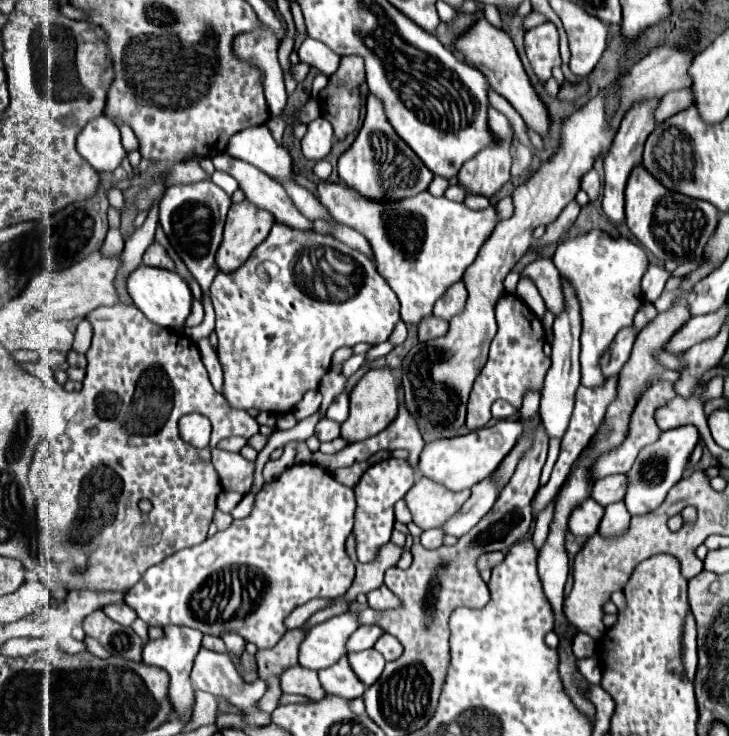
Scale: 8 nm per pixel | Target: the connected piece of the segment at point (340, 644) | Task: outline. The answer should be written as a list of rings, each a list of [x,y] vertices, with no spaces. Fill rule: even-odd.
[[[346,611],[324,623],[314,625],[300,645],[300,665],[306,669],[326,669],[348,655],[346,643],[360,627],[360,613]]]

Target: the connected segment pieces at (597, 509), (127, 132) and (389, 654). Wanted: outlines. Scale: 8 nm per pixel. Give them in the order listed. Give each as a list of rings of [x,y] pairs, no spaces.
[[[588,499],[588,503],[582,503],[572,511],[572,517],[568,521],[570,533],[576,537],[592,537],[598,531],[600,519],[604,517],[604,507],[600,507],[594,499]]]
[[[120,123],[118,127],[120,127],[120,133],[122,133],[122,145],[124,145],[124,149],[126,149],[126,151],[136,149],[138,143],[136,143],[136,135],[134,135],[134,131],[132,131],[126,123]]]
[[[382,635],[378,641],[376,641],[376,645],[374,645],[374,649],[378,649],[382,655],[384,655],[384,659],[386,661],[394,661],[394,659],[398,659],[400,655],[402,655],[402,643],[394,637],[394,635]]]

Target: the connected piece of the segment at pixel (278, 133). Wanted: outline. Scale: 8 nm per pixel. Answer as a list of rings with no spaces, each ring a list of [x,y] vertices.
[[[270,117],[270,121],[268,121],[266,125],[270,127],[270,131],[272,131],[276,143],[282,145],[282,133],[284,133],[284,125],[286,125],[284,119],[282,119],[282,117]]]

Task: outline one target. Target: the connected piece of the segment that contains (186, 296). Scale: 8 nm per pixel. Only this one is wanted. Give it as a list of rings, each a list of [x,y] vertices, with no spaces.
[[[140,265],[132,275],[126,279],[126,289],[128,295],[132,297],[134,305],[156,325],[166,327],[166,329],[182,329],[186,323],[186,317],[190,315],[192,309],[192,291],[188,283],[176,273],[168,269],[158,269],[158,267],[148,267]]]

